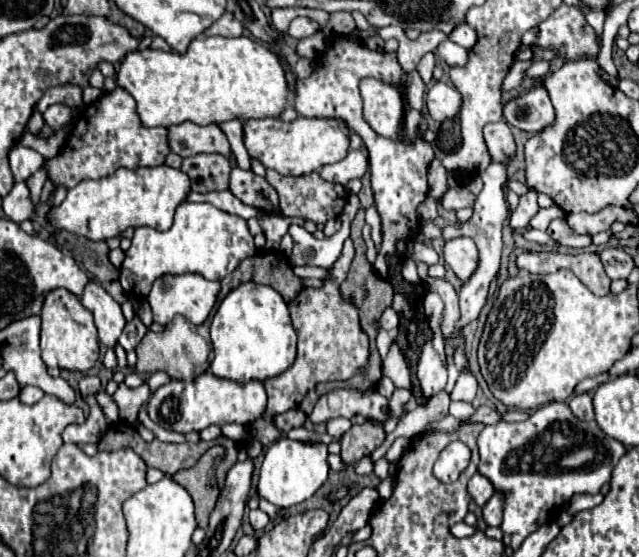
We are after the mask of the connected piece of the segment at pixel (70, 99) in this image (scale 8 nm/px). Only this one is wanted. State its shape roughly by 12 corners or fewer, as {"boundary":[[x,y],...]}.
{"boundary":[[76,85],[52,87],[36,109],[44,113],[50,105],[84,109],[82,89]]}

